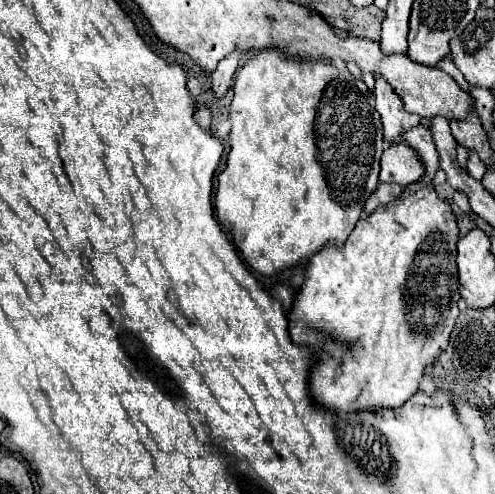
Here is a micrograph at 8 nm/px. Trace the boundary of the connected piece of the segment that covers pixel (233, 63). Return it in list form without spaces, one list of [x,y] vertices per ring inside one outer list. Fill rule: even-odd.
[[[233,52],[227,58],[223,58],[217,66],[217,70],[211,74],[211,90],[215,94],[215,98],[223,98],[231,86],[231,80],[235,76],[235,70],[239,68],[243,54],[241,52]]]

